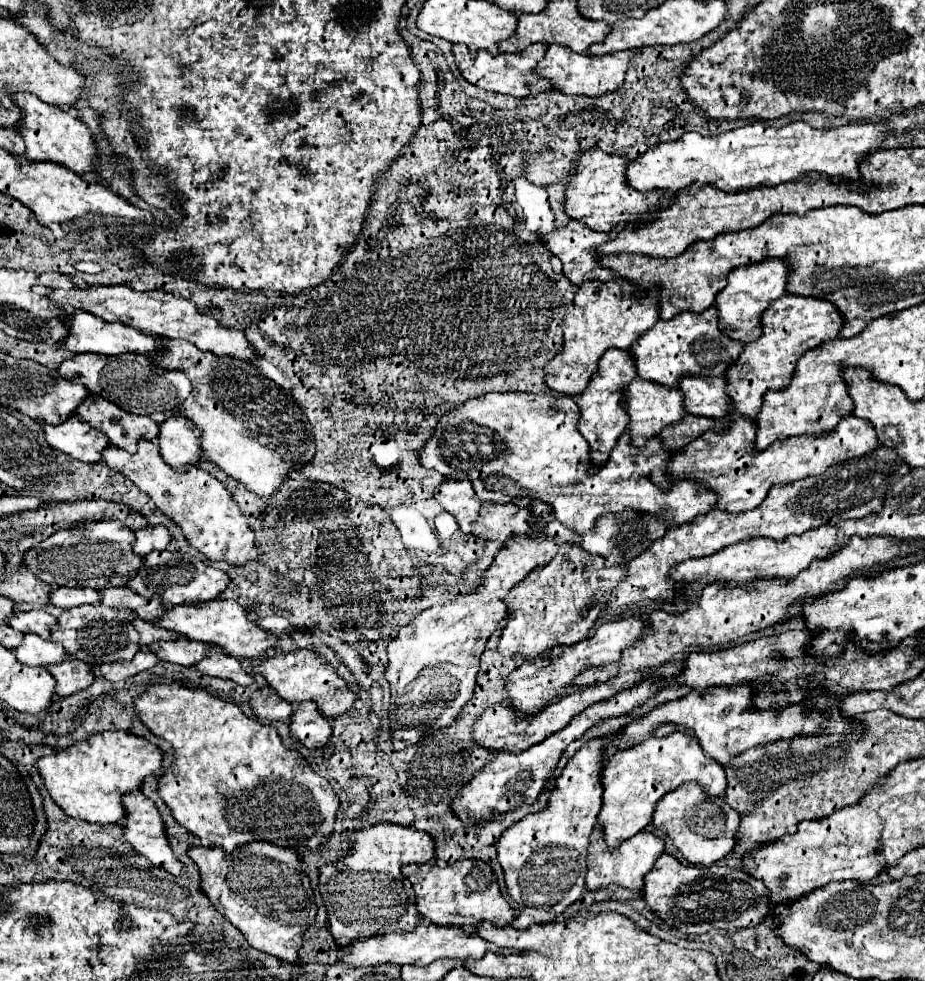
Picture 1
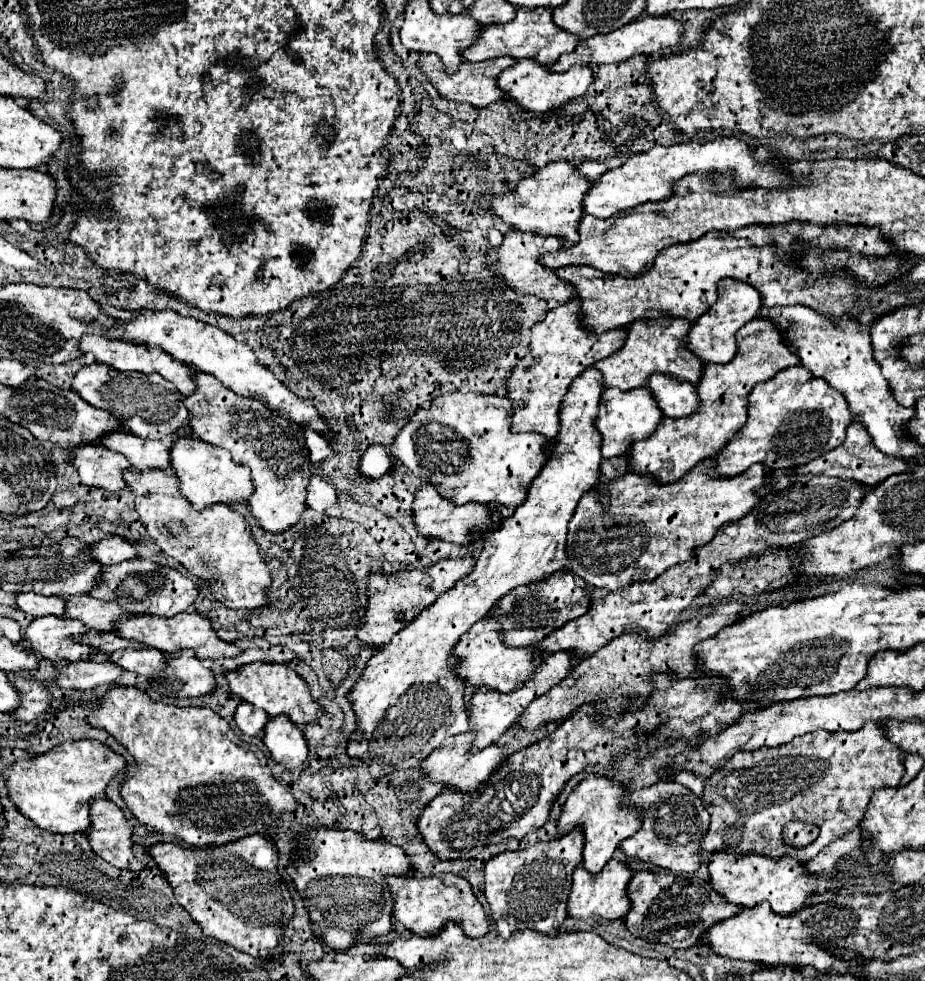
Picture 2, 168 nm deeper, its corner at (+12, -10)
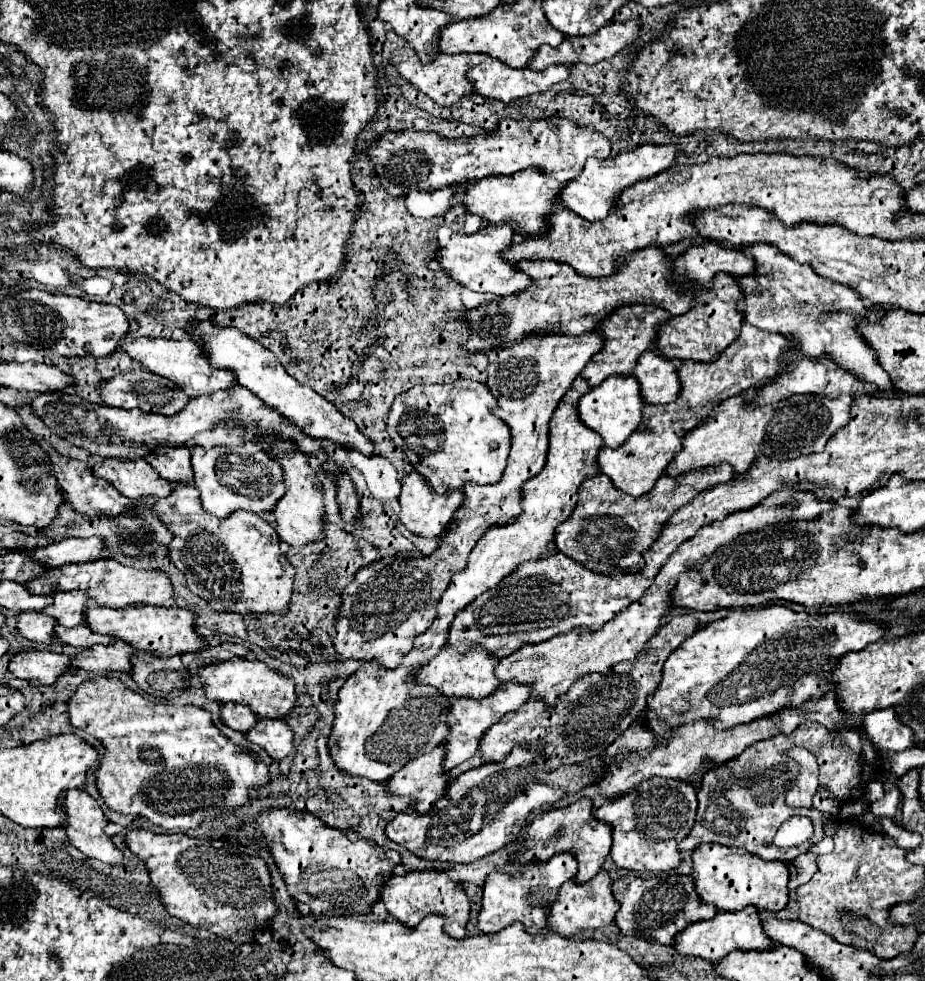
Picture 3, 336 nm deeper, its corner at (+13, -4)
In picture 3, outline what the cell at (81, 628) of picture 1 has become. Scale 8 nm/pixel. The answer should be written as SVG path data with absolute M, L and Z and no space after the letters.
M22 612L18 618L18 632L30 642L36 644L54 644L58 642L58 636L54 632L56 620L42 612Z

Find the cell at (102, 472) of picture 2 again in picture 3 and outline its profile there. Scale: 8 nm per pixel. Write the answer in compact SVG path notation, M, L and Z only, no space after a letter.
M104 458L92 468L92 472L94 476L104 478L106 482L112 482L112 486L120 494L132 500L138 500L142 496L164 498L172 490L170 482L160 478L160 474L142 458L138 460Z

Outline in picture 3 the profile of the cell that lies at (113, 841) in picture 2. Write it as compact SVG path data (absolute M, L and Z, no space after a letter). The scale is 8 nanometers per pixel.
M70 790L66 794L66 832L70 842L82 850L88 858L96 858L106 864L122 864L124 856L114 846L112 838L104 832L108 818L100 804L84 790Z

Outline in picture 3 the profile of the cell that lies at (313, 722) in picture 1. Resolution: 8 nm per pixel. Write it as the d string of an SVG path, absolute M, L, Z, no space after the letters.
M260 718L256 722L256 726L246 732L246 736L248 736L250 742L262 746L274 760L286 758L290 754L290 750L294 748L294 732L292 732L292 728L282 718Z

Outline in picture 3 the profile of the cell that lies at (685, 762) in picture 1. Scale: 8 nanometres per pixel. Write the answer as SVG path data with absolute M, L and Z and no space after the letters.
M580 798L574 804L568 804L564 808L556 808L556 810L550 810L550 812L544 812L542 816L538 816L530 824L530 828L526 828L526 842L520 850L518 860L520 862L548 860L552 854L572 850L578 860L576 882L584 884L590 878L594 878L596 872L602 868L602 864L610 852L610 846L612 846L612 826L594 816L594 806L592 806L590 798Z

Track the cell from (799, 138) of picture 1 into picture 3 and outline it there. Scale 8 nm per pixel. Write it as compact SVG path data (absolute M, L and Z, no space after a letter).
M644 144L630 152L618 154L614 158L606 158L606 160L588 158L582 174L578 178L570 180L562 188L562 206L576 212L584 220L590 220L590 222L604 220L606 214L610 214L618 206L618 198L620 198L622 190L634 186L636 182L640 182L644 178L650 178L654 174L660 174L660 172L672 168L678 154L680 154L680 148L674 144Z

